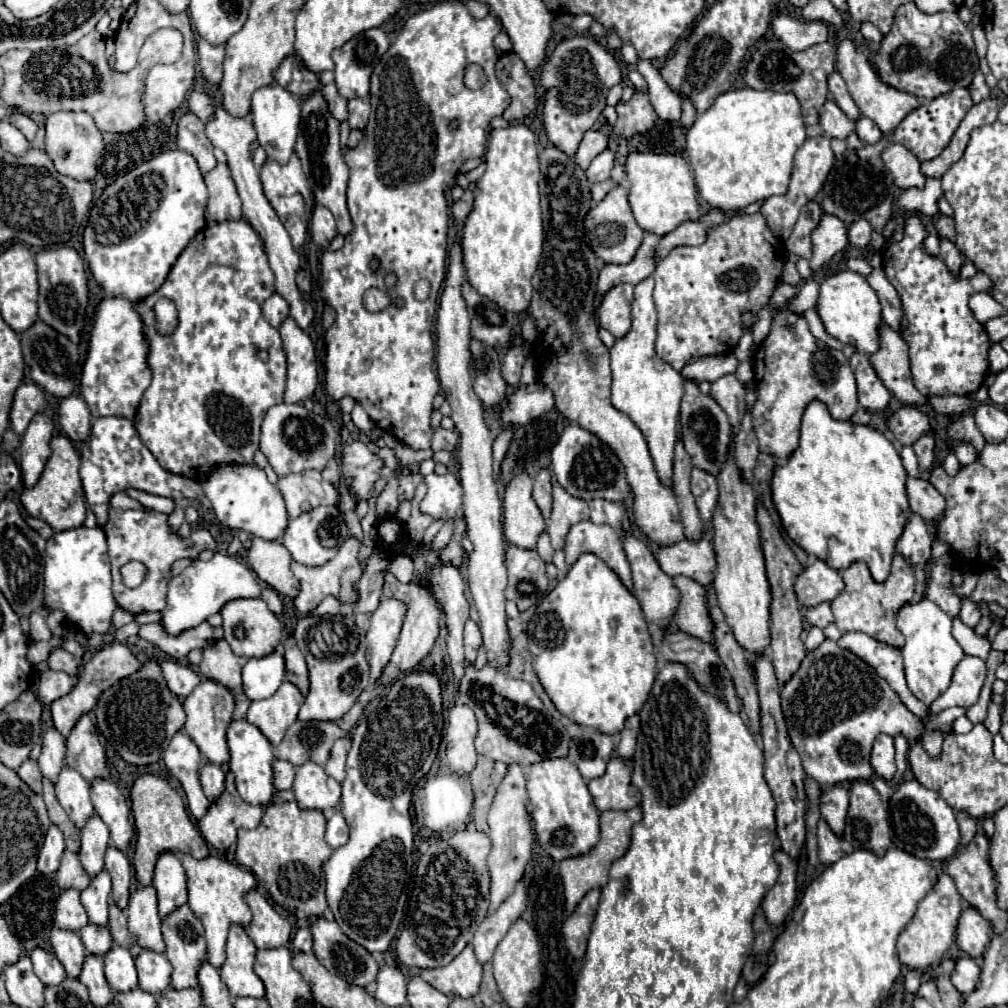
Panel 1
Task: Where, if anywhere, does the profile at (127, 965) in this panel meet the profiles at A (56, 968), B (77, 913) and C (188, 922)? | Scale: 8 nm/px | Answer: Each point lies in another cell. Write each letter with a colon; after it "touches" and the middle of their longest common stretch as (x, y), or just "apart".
A: apart
B: apart
C: apart

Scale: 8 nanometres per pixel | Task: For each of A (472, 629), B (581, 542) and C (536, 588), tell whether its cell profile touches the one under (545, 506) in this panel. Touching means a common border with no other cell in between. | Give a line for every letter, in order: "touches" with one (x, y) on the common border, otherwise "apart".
A: apart
B: apart
C: apart

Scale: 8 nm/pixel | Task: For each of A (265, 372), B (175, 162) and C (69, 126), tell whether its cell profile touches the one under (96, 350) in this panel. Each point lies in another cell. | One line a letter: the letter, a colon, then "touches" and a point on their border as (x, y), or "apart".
A: touches (145, 358)
B: touches (121, 297)
C: apart

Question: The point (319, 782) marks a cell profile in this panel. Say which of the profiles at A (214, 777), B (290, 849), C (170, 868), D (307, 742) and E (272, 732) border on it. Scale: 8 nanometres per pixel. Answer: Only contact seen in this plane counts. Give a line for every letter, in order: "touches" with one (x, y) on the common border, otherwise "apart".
A: apart
B: touches (309, 808)
C: apart
D: touches (310, 762)
E: apart

